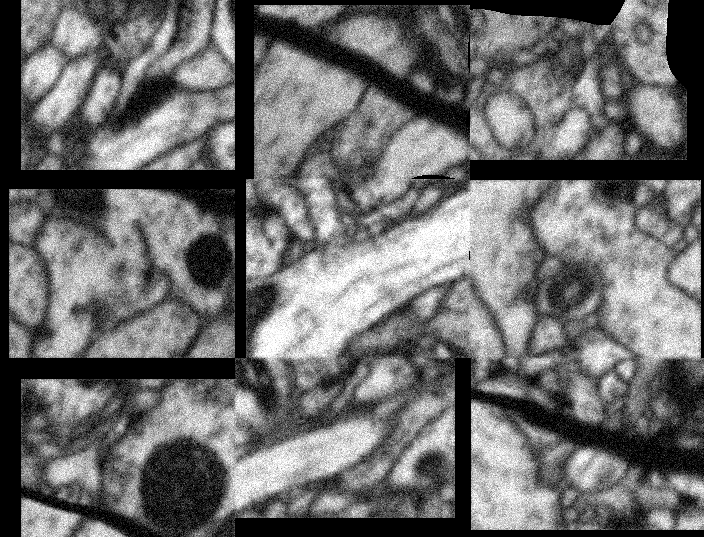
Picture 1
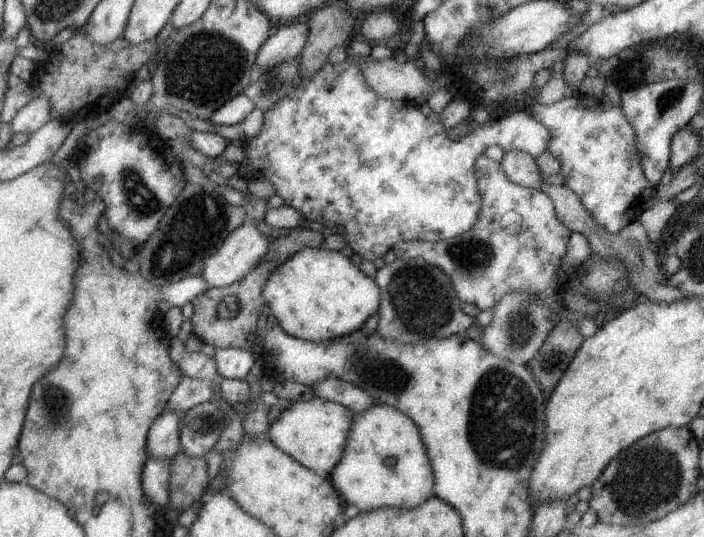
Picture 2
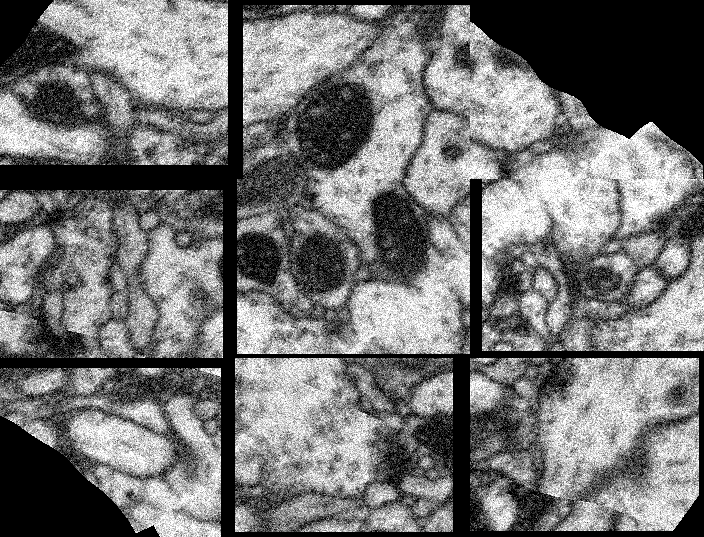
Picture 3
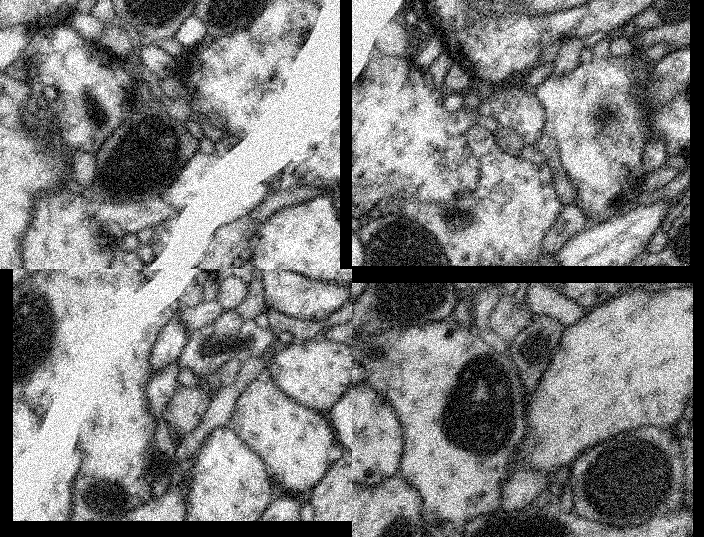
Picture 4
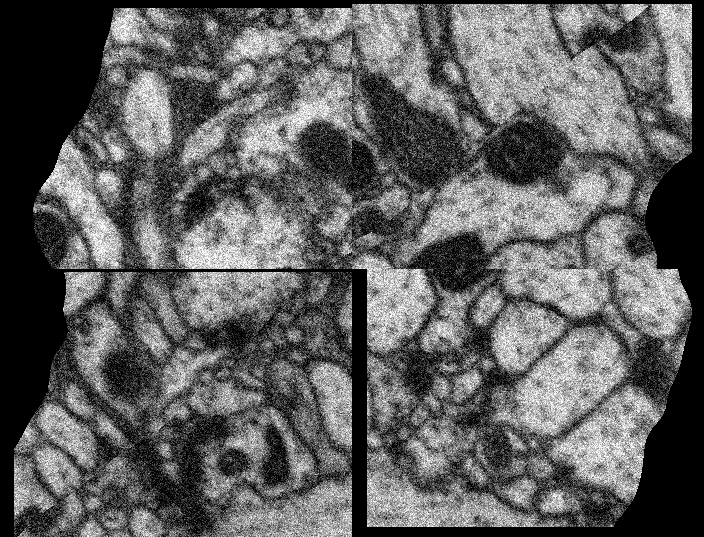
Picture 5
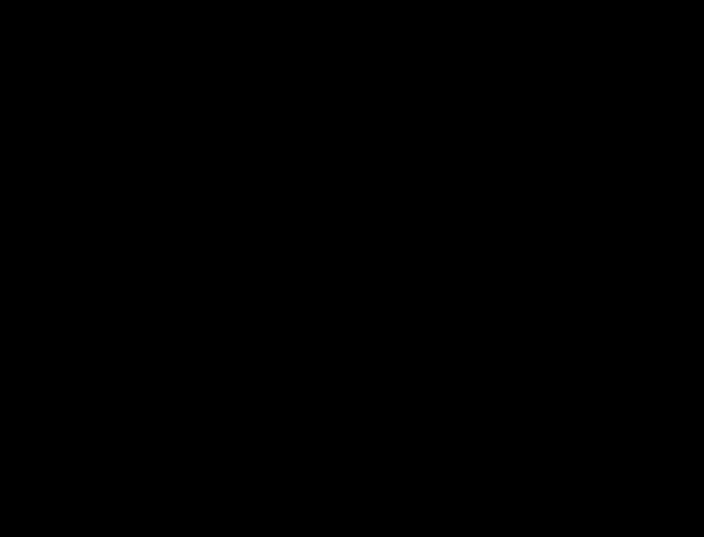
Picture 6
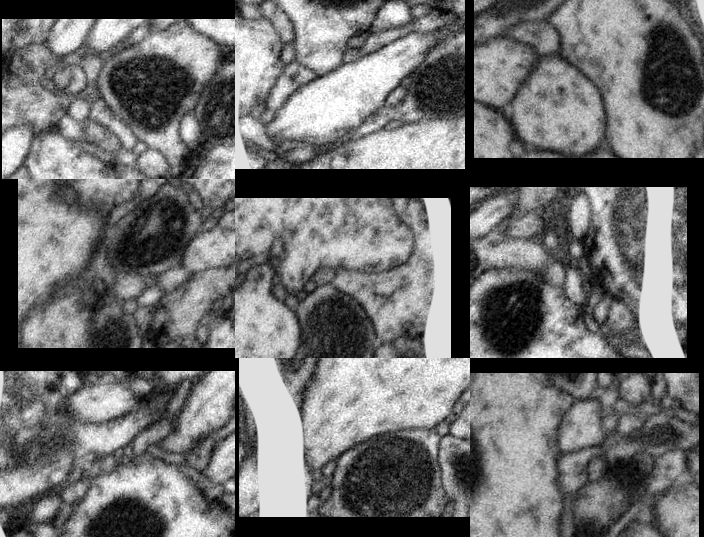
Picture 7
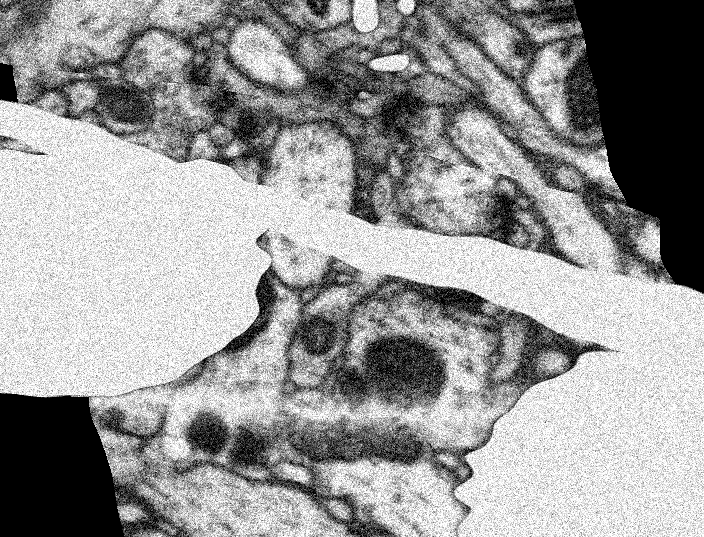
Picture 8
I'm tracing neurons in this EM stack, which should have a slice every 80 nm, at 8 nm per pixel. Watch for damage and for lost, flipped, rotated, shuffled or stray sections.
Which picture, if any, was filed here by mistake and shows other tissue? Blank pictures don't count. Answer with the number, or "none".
none

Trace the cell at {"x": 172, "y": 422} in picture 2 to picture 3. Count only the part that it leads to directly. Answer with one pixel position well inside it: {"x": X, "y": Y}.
{"x": 650, "y": 283}

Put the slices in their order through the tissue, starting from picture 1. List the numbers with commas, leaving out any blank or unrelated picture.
1, 8, 5, 3, 2, 4, 7

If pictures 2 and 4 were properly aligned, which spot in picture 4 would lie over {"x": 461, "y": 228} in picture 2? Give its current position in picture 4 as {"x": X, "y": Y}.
{"x": 451, "y": 193}

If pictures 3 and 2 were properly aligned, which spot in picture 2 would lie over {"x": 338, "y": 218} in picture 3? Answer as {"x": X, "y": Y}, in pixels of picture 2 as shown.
{"x": 429, "y": 341}

